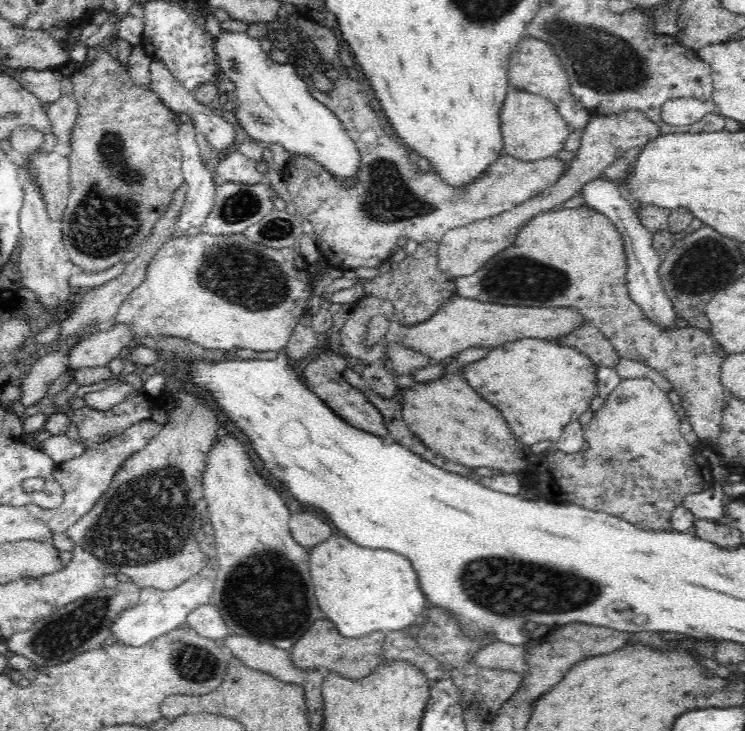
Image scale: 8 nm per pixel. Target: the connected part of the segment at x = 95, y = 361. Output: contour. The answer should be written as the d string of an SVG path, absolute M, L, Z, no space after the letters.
M124 323L90 335L69 352L69 368L107 366L110 360L121 356L126 346L134 345L133 335L132 329Z

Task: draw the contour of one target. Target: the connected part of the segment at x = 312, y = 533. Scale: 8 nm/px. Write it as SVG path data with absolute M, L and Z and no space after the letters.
M315 512L293 514L289 522L294 540L307 548L312 548L332 536L332 528Z

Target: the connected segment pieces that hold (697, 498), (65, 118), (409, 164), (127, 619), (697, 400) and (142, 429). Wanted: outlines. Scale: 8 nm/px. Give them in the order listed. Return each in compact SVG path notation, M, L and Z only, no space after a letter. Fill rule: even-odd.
M714 483L705 491L684 496L682 505L697 519L719 521L726 513L727 500L722 488Z
M65 76L61 82L60 98L46 105L52 133L56 135L59 144L69 147L72 144L71 132L79 113L78 107L71 77Z
M300 20L300 28L316 45L321 60L339 71L332 92L320 92L312 86L311 95L333 110L350 138L356 142L362 157L354 186L345 184L341 178L335 178L308 156L290 154L281 172L288 193L292 196L293 211L303 221L312 223L320 254L334 268L343 271L360 266L378 268L390 258L399 237L413 238L417 243L426 240L439 243L442 236L453 228L468 226L490 216L498 216L506 210L513 210L554 186L566 174L568 162L556 156L522 161L504 153L468 188L456 189L445 184L440 174L432 168L420 172L417 164L410 160L409 148L386 134L359 80L352 79L344 69L338 55L338 37L334 36L334 32L312 20Z
M206 566L198 574L191 576L184 584L172 590L160 590L148 587L141 589L138 604L123 610L113 620L112 636L117 644L128 646L144 646L160 636L173 632L174 629L186 625L186 618L192 610L211 602L217 577L217 567Z
M564 208L557 212L538 214L528 220L512 246L496 253L487 263L472 273L471 276L456 279L458 294L464 298L482 302L503 304L508 306L558 306L558 308L576 308L584 318L584 324L601 330L613 344L620 357L632 359L657 370L672 385L681 398L681 406L687 412L687 419L696 432L700 443L714 447L720 438L720 428L724 402L727 397L726 388L721 383L720 348L706 331L691 327L672 327L664 329L647 318L639 304L629 295L626 282L626 260L623 238L612 220L600 214L594 208Z
M152 419L142 420L130 426L124 434L102 444L91 445L82 455L56 465L52 476L64 489L63 502L58 508L46 509L38 505L27 504L28 510L36 518L43 520L53 533L66 532L78 519L94 508L95 504L108 490L113 476L124 461L135 452L142 450L148 442L158 436L163 426Z

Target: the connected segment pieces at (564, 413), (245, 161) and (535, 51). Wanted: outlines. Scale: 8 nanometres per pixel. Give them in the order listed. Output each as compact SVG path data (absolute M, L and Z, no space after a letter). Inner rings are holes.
M532 338L496 346L486 358L462 368L464 380L504 414L512 432L527 447L542 440L556 442L568 422L588 410L599 391L595 372L592 359L575 348Z
M239 151L230 152L223 160L215 162L216 168L215 176L220 176L220 184L224 182L236 182L237 184L260 184L260 182L267 181L262 174L256 170L256 163L254 160L247 158Z
M526 35L519 41L509 56L508 76L511 88L542 95L550 102L553 102L572 130L583 129L586 124L588 124L588 119L592 114L588 112L588 109L584 108L584 105L579 99L573 95L561 60L554 52L550 43Z

